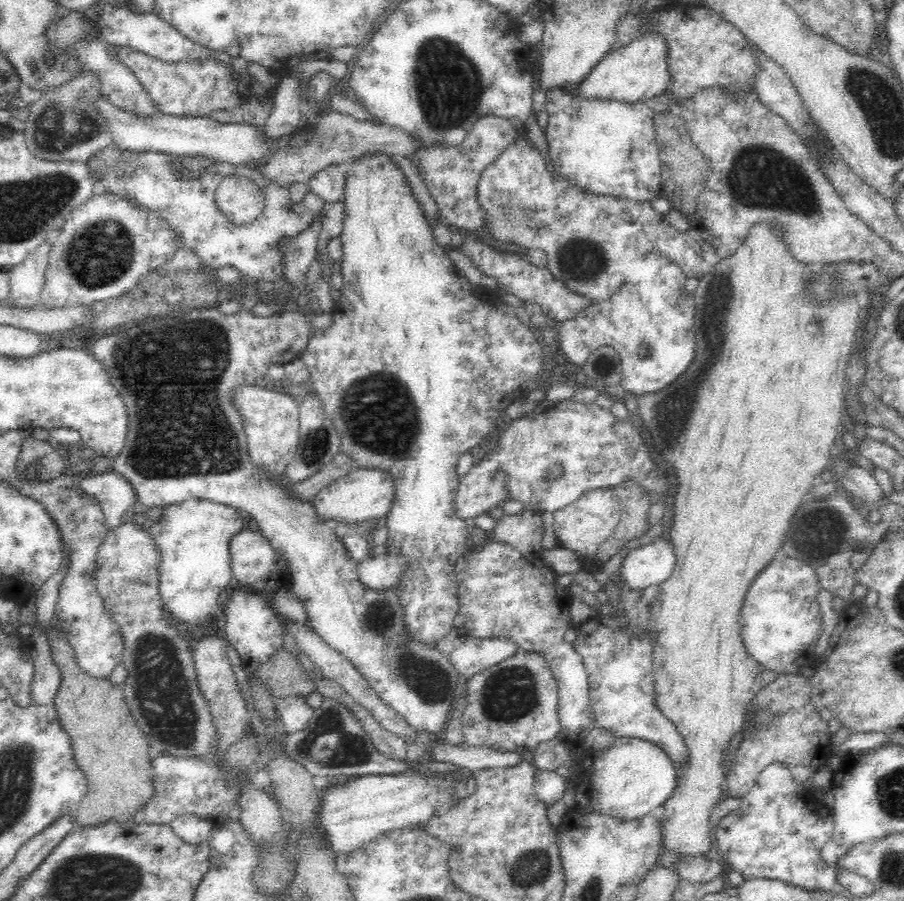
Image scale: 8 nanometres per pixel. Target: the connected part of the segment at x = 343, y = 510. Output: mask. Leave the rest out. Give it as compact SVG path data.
M362 467L323 486L314 496L314 503L320 515L334 520L357 521L382 517L392 510L398 494L398 479L390 470L378 467Z

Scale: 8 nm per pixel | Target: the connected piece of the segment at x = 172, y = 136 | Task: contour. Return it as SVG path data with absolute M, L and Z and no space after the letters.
M103 93L90 98L90 106L101 118L111 140L122 150L166 155L208 155L219 161L234 164L258 162L261 158L269 158L275 149L263 148L259 140L258 128L244 124L218 124L205 116L171 115L158 112L154 116L139 117L118 107Z

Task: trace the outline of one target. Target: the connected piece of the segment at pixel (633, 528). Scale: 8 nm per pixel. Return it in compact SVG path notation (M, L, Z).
M635 478L622 479L619 483L616 483L611 487L613 493L619 500L619 519L616 526L611 530L611 533L600 543L597 544L597 552L594 555L580 555L580 564L582 567L586 567L590 573L597 573L604 568L604 564L608 564L612 556L616 555L630 540L638 538L646 534L650 530L650 500L648 499L648 493L643 489L643 486L635 480Z

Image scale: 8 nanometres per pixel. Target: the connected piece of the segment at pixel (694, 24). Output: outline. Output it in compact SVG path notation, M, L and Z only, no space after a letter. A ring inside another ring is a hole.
M678 4L660 16L660 24L652 30L662 31L670 39L670 67L674 80L669 90L679 101L689 97L701 86L712 86L714 83L741 85L748 77L755 77L758 70L743 32L720 13L702 4Z

